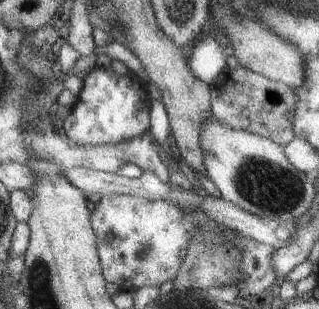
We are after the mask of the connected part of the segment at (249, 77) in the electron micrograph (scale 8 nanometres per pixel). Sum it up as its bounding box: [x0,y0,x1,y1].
[208,66,298,147]

